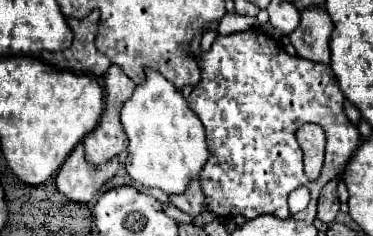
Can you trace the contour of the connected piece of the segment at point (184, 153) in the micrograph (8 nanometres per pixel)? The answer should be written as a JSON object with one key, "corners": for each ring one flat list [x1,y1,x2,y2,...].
{"corners":[[146,70,146,82,138,84,124,102,122,126,130,140,126,172,144,186,156,186,166,194,182,194,190,182,190,174,198,174,208,160,202,122,188,108,180,90,156,70]]}

